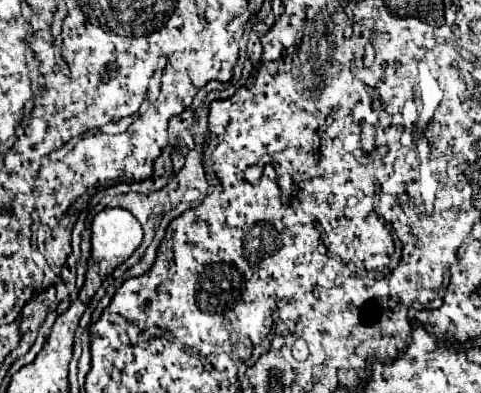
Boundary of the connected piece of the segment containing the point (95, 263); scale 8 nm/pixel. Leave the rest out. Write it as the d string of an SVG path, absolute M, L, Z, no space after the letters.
M108 208L96 214L92 220L92 250L90 250L88 268L86 268L86 282L80 290L80 300L82 302L90 300L94 292L100 288L100 284L106 280L106 276L110 276L116 266L120 266L126 258L130 258L134 250L140 246L140 242L142 242L142 226L128 210Z

